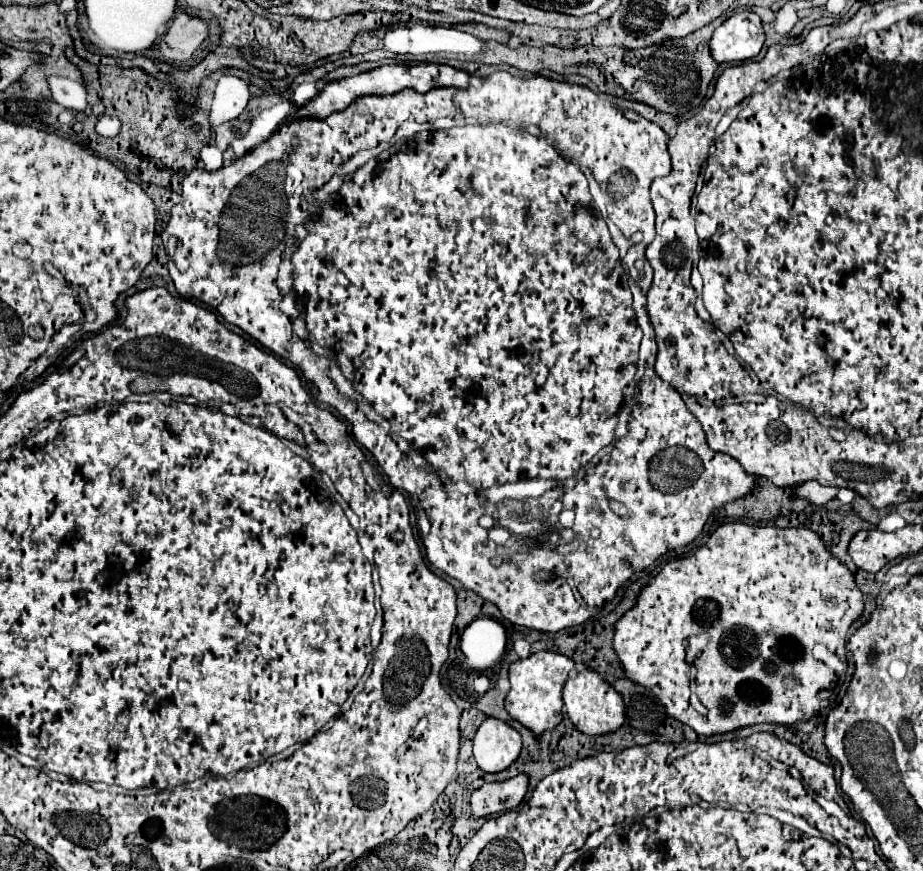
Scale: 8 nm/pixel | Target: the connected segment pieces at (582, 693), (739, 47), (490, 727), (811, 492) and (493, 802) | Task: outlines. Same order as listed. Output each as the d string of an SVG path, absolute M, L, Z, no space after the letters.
M585 667L579 671L575 677L569 677L565 687L563 687L563 703L565 703L565 713L573 721L573 725L587 733L587 735L601 735L601 733L611 733L623 725L623 697L611 683L605 683L601 675L597 675L595 669Z
M753 11L733 13L711 37L711 53L717 63L753 59L765 43L763 21Z
M487 717L473 737L473 755L487 773L507 769L521 753L521 735L509 723Z
M809 481L809 483L801 483L797 487L793 487L795 495L807 499L813 505L825 505L829 499L833 499L837 495L837 487L825 487L817 481Z
M519 773L507 781L485 783L483 787L475 789L471 795L471 809L473 817L487 817L505 813L505 809L515 809L527 795L529 789L529 775Z

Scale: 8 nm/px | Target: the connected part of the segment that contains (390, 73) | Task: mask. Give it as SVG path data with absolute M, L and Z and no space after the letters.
M421 63L421 65L383 65L377 67L373 71L365 71L347 79L339 79L339 81L331 81L327 83L327 87L323 91L319 91L319 95L307 103L305 107L301 107L297 111L295 117L317 117L317 119L325 119L327 115L345 109L355 97L361 95L393 95L399 93L405 87L411 87L419 93L427 93L433 87L469 87L469 73L461 71L461 69L453 69L449 65L435 65L435 63Z

